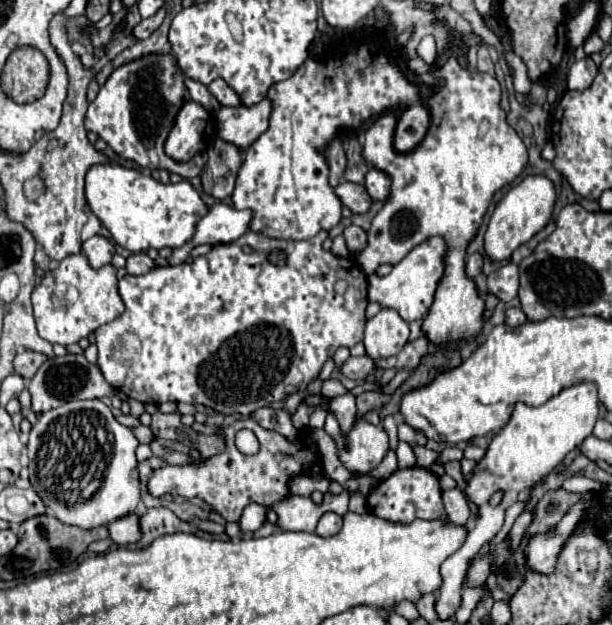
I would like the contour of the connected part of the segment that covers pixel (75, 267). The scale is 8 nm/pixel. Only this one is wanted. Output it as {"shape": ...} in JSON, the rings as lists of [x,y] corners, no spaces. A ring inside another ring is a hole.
{"shape":[[[84,254],[66,256],[62,262],[54,264],[34,288],[32,304],[40,336],[50,344],[62,346],[76,344],[80,338],[86,338],[98,326],[112,322],[124,312],[124,302],[118,294],[116,268],[108,264],[96,270],[84,260]]]}

